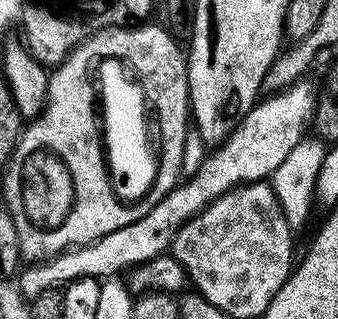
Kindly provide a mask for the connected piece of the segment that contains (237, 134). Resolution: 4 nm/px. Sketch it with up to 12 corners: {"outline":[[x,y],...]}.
{"outline":[[314,85],[260,98],[196,175],[95,243],[24,266],[24,300],[164,254],[217,197],[274,175]]}

